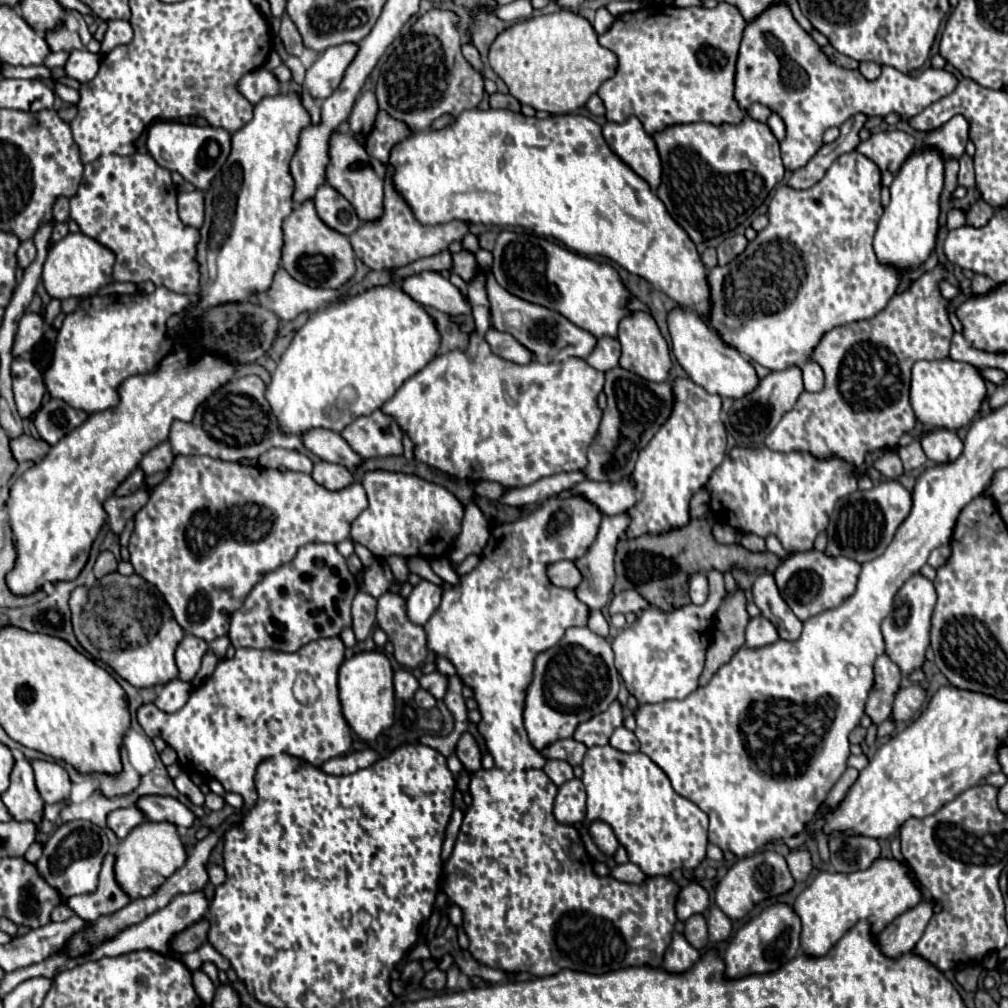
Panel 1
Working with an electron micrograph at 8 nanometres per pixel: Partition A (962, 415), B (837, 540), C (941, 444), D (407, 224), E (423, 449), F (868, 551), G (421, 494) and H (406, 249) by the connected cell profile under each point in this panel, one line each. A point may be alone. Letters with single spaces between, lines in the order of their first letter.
A
B F
C
D H
E
G

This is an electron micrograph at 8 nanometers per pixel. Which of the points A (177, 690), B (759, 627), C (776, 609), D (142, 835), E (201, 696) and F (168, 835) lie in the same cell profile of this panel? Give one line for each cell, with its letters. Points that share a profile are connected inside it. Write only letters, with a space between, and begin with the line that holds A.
A
B
C
D F
E

